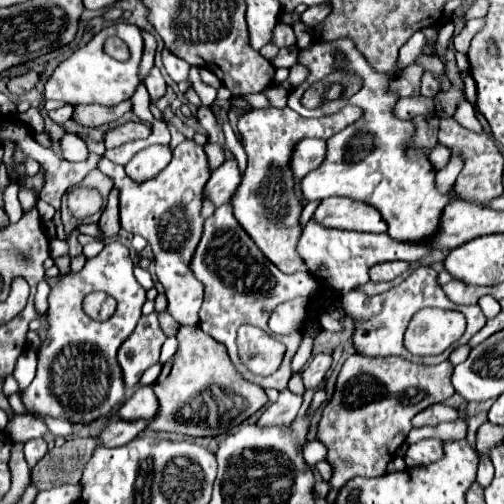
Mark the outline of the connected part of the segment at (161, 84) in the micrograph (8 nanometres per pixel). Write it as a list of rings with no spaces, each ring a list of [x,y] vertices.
[[[154,68],[154,70],[150,72],[150,76],[146,78],[144,84],[146,84],[148,92],[150,92],[150,100],[152,100],[152,102],[160,100],[160,98],[166,94],[166,80],[164,80],[164,76],[162,76],[162,72],[160,72],[158,68]]]

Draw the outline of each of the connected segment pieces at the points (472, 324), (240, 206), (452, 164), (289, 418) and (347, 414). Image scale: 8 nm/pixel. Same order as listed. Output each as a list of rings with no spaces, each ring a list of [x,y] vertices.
[[[474,304],[474,306],[458,306],[458,310],[466,316],[466,322],[468,322],[466,332],[461,337],[461,344],[467,344],[468,338],[474,336],[486,324],[486,316],[482,314],[478,304]]]
[[[346,106],[338,114],[308,120],[296,114],[290,108],[264,108],[264,110],[250,110],[240,116],[238,130],[242,134],[242,146],[248,154],[248,168],[244,172],[242,184],[234,192],[230,206],[234,210],[234,218],[246,230],[246,234],[256,242],[256,246],[264,252],[264,256],[274,262],[282,272],[292,274],[300,270],[308,270],[302,258],[296,254],[296,244],[300,240],[300,194],[296,192],[292,172],[286,166],[288,154],[292,146],[300,138],[319,138],[328,140],[332,134],[344,130],[346,126],[354,124],[358,118],[364,116],[364,110],[356,106]]]
[[[454,158],[448,162],[448,166],[444,166],[442,170],[436,172],[436,188],[442,192],[442,194],[448,194],[452,190],[452,182],[456,180],[458,172],[462,170],[462,162],[460,158]]]
[[[282,390],[278,394],[278,400],[266,406],[264,414],[260,416],[260,420],[256,424],[260,428],[266,428],[266,426],[288,426],[288,424],[294,422],[300,404],[302,404],[300,396],[294,396],[290,390]]]
[[[350,356],[336,378],[332,398],[324,404],[316,434],[326,446],[326,462],[332,466],[332,478],[328,480],[330,496],[354,476],[382,476],[392,454],[398,452],[412,430],[410,420],[424,408],[454,394],[450,376],[452,364],[448,360],[438,366],[420,366],[396,356]]]

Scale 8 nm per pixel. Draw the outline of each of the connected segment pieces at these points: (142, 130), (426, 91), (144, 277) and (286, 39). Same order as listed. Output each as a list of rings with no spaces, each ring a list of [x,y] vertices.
[[[126,122],[114,130],[110,130],[104,136],[106,148],[118,148],[130,140],[138,140],[138,138],[148,138],[150,134],[150,126],[144,122]]]
[[[424,72],[420,94],[428,96],[428,98],[434,98],[440,92],[440,86],[442,86],[442,80],[436,80],[436,76],[430,74],[430,72]]]
[[[135,266],[134,268],[134,276],[139,282],[139,284],[148,291],[150,288],[154,286],[154,282],[152,280],[151,275],[147,270],[140,268],[139,266]]]
[[[278,24],[278,26],[274,28],[272,40],[274,40],[278,46],[290,46],[290,44],[294,44],[294,34],[292,34],[292,30],[290,30],[286,24]]]

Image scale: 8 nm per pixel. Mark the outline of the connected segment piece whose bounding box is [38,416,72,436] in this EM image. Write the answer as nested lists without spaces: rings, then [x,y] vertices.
[[[38,416],[40,420],[44,420],[48,424],[48,430],[56,436],[70,436],[72,434],[72,422],[68,420],[54,420],[54,418],[44,418],[44,416]]]

